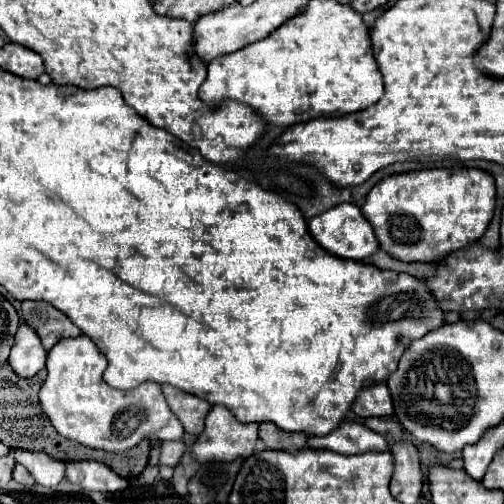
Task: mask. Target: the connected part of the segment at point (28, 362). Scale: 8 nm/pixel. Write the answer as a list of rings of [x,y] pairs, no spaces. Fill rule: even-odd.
[[[19,326],[15,334],[15,344],[11,348],[9,366],[21,378],[31,378],[45,368],[45,348],[41,346],[39,336],[29,326]]]

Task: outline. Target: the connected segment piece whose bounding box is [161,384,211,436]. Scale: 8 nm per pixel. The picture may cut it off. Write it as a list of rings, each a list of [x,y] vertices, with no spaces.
[[[163,384],[161,390],[163,390],[163,396],[165,396],[171,412],[175,412],[175,416],[181,420],[185,432],[195,434],[195,436],[201,434],[201,430],[205,426],[205,416],[211,410],[211,404],[193,394],[181,392],[179,388],[169,386],[169,384]]]

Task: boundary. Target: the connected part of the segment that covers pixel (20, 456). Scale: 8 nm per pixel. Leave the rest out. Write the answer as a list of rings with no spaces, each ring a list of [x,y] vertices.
[[[11,450],[11,458],[17,464],[23,464],[29,474],[35,478],[39,486],[55,486],[63,480],[65,474],[65,464],[57,462],[55,458],[47,456],[45,452],[19,452]]]

